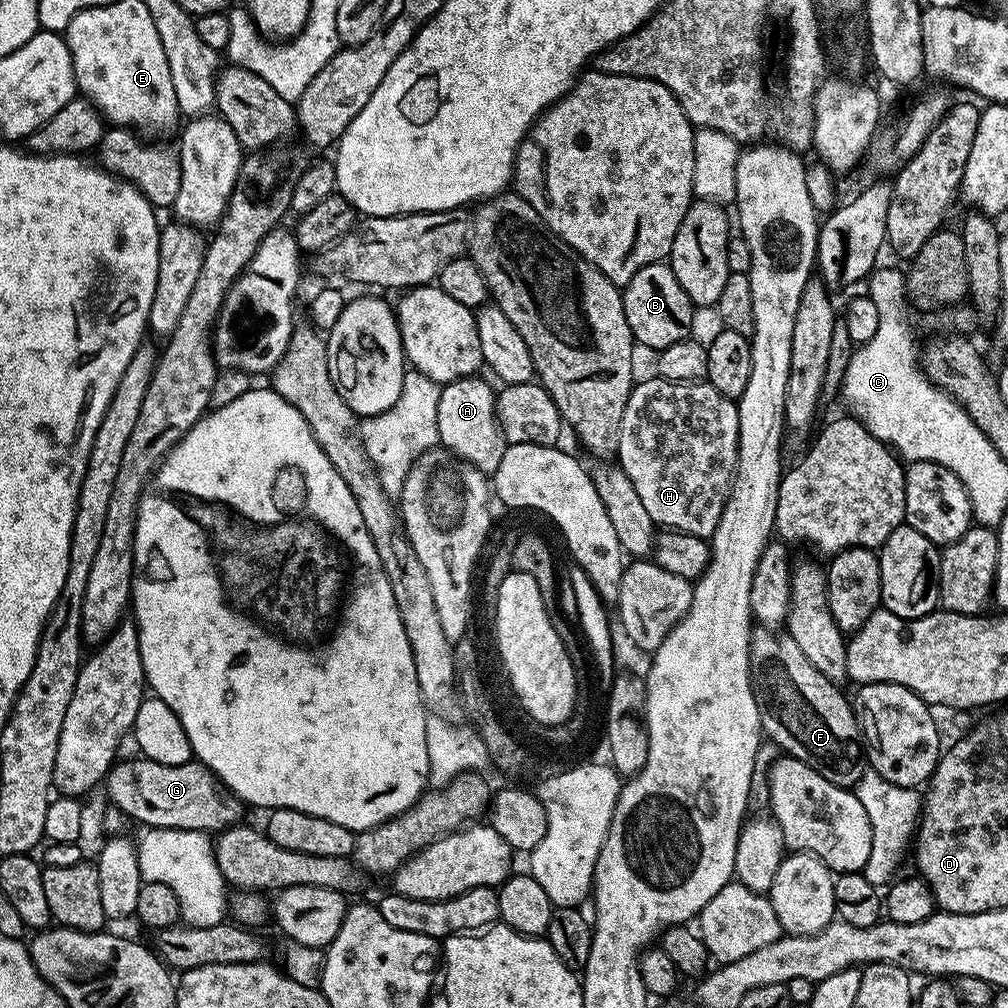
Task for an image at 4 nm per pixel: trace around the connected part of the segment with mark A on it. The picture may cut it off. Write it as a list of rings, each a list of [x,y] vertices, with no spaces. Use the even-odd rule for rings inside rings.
[[[479,375],[463,376],[461,380],[452,380],[441,387],[438,398],[439,443],[485,474],[495,474],[509,443],[504,439],[500,420],[496,416],[497,393],[480,379]]]

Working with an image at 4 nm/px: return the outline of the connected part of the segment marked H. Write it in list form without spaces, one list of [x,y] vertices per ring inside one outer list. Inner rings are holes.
[[[655,379],[641,384],[639,381],[626,402],[618,467],[634,482],[634,490],[638,490],[638,498],[642,498],[642,506],[646,506],[653,524],[664,530],[711,538],[735,478],[739,442],[737,401],[727,400],[707,382]]]

